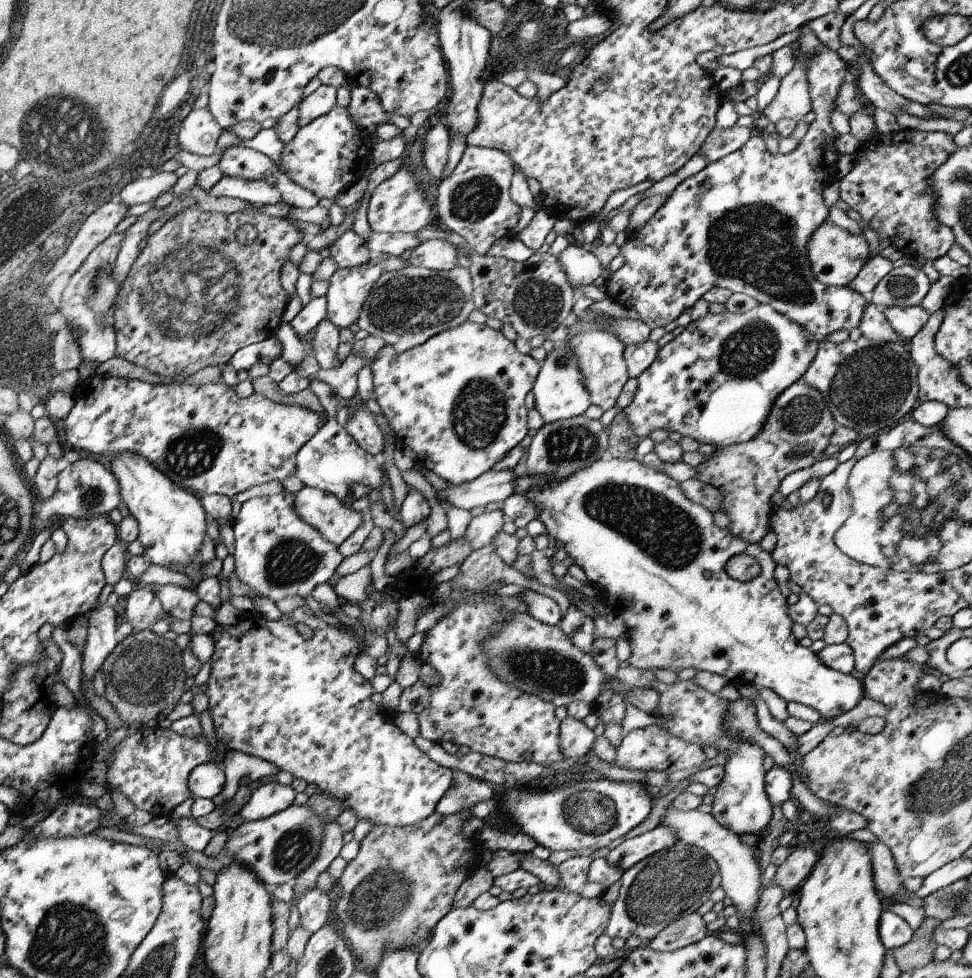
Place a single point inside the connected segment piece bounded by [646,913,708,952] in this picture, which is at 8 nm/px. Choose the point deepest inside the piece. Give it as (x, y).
(688, 929)

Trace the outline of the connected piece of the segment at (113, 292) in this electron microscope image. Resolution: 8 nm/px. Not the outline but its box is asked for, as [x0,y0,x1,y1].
[60,231,126,364]

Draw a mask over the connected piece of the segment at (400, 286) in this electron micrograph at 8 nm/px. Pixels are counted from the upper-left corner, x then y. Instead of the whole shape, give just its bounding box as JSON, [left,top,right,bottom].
[356,263,476,353]

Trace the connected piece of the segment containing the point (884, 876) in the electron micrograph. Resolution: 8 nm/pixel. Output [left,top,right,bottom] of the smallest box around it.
[867,842,924,908]

